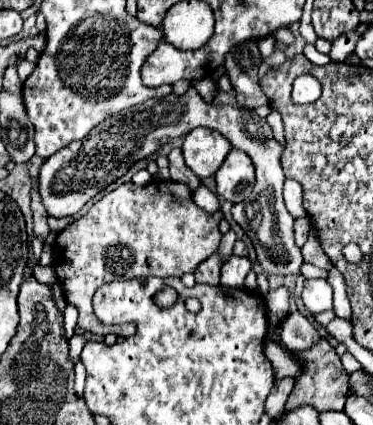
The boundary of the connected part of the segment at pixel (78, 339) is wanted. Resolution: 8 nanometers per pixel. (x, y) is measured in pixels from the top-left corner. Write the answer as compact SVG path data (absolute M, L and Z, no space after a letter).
M75 333L75 335L69 339L69 347L71 347L71 359L73 359L73 363L79 359L81 349L83 349L85 343L87 343L87 339L85 339L83 333Z

